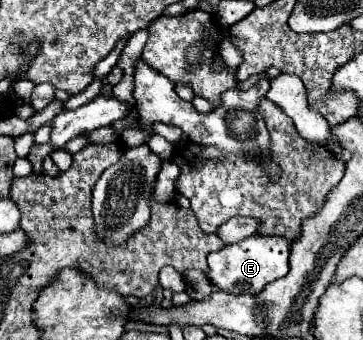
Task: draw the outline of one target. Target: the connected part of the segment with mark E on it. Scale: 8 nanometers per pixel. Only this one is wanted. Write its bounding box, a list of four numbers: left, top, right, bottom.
[207,236,291,294]

